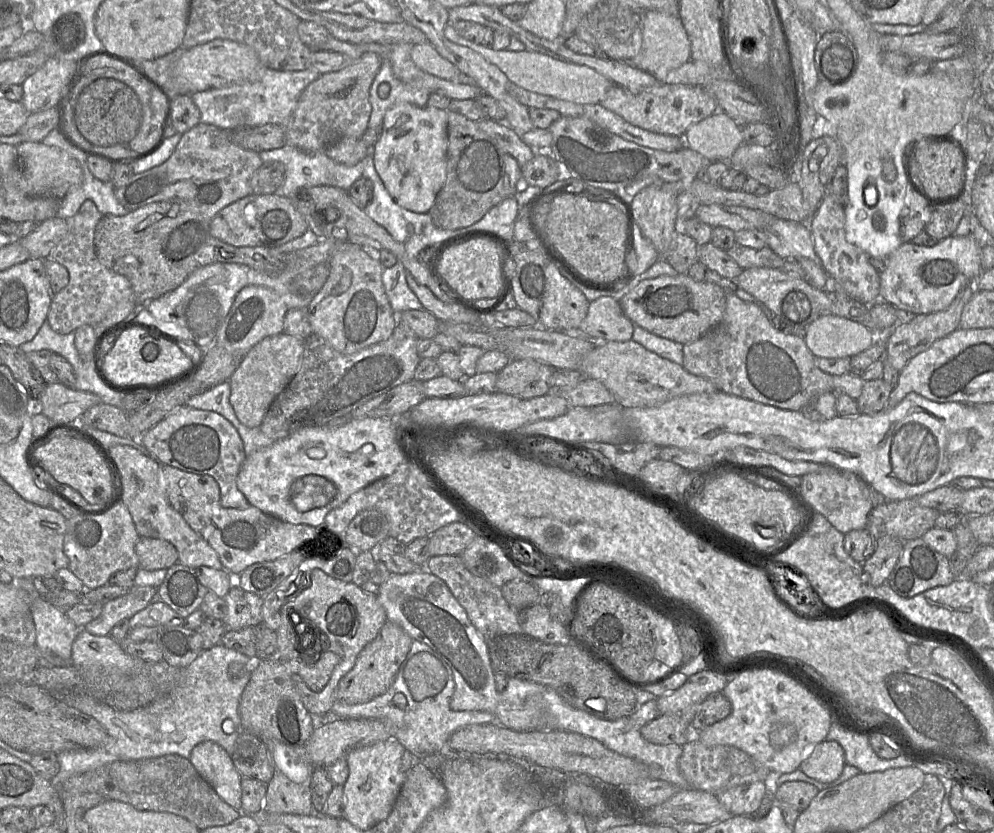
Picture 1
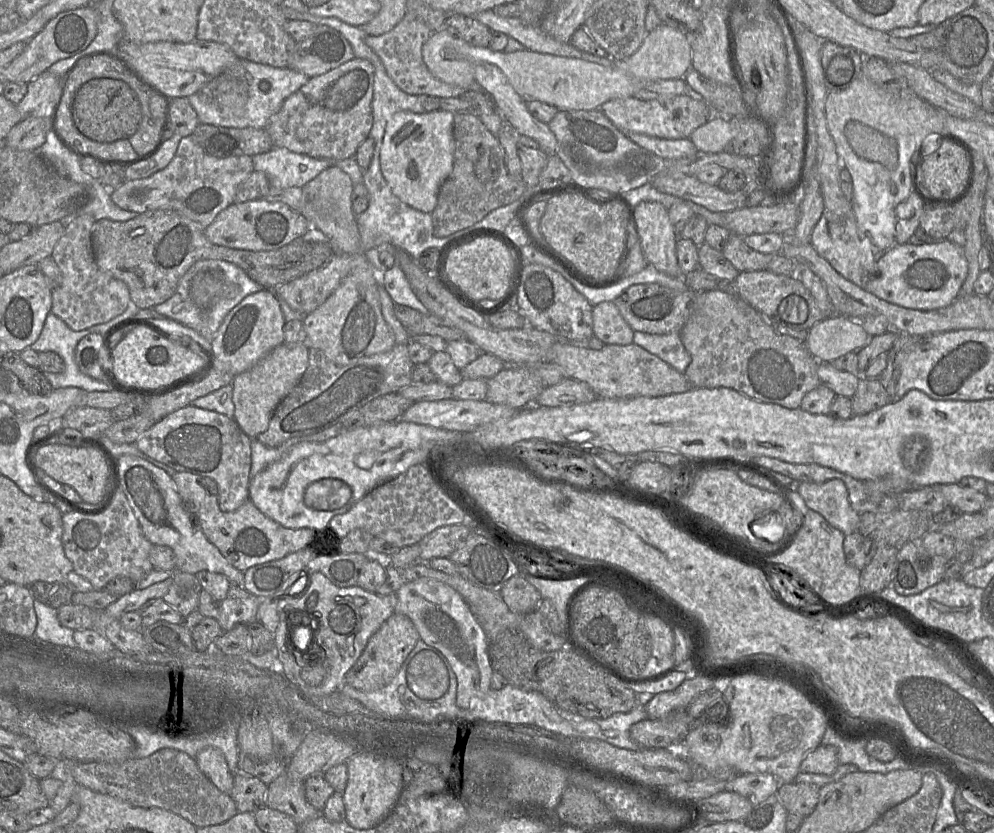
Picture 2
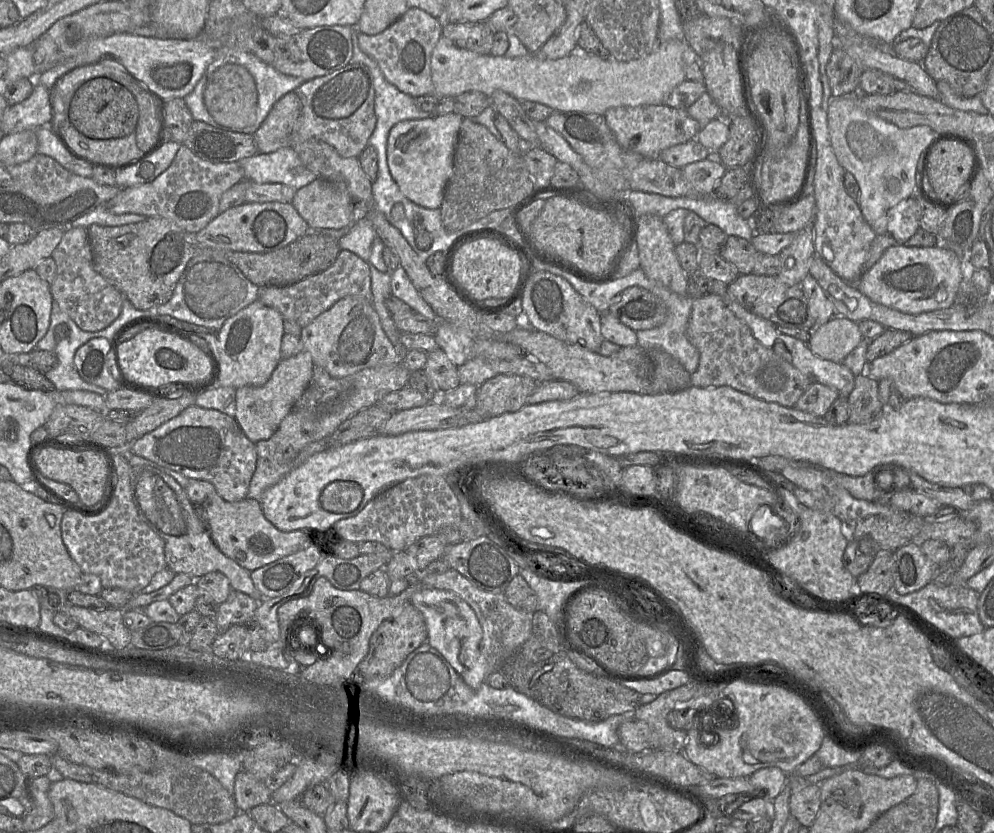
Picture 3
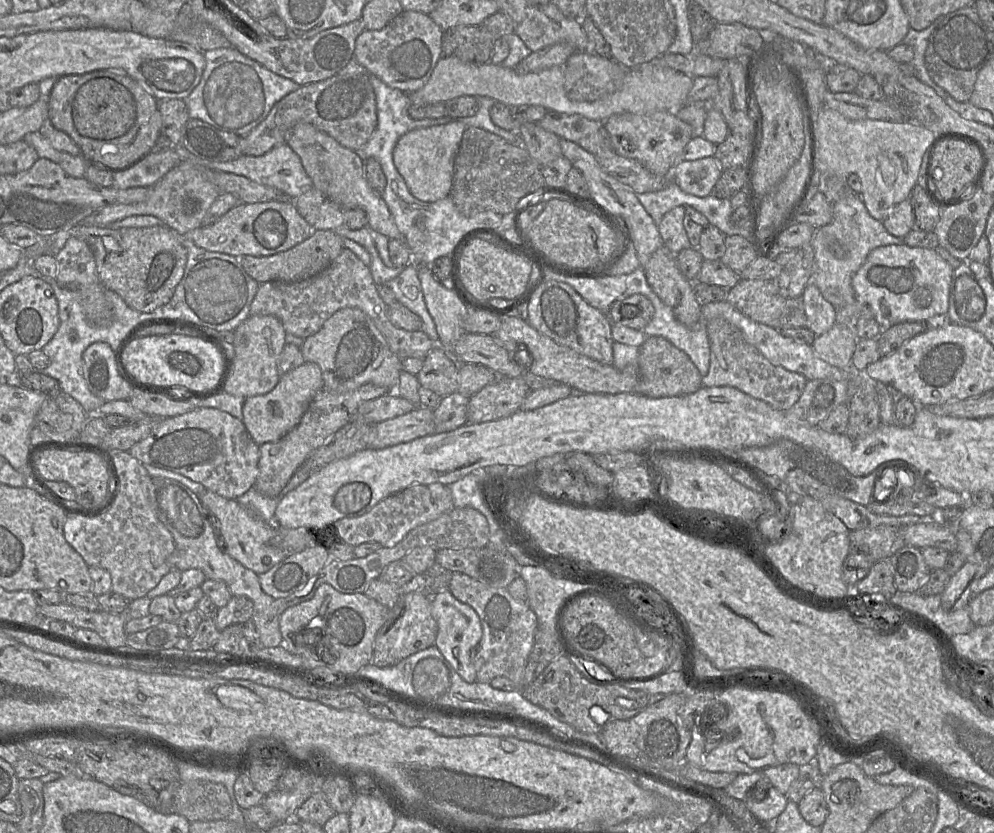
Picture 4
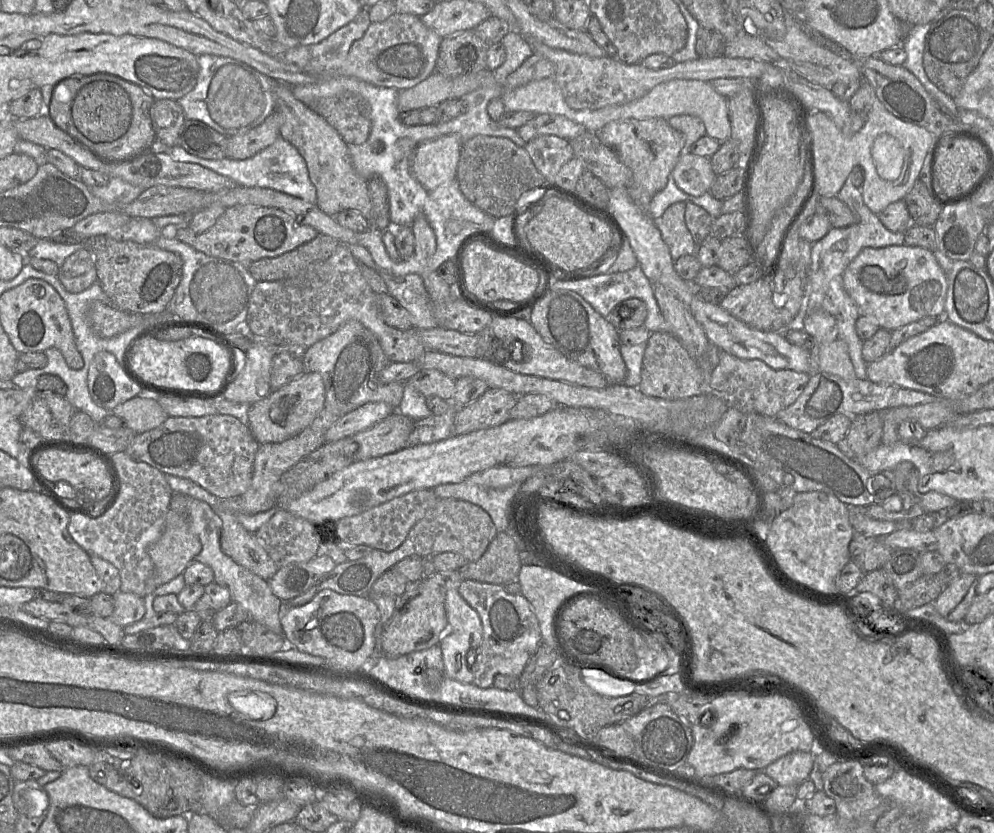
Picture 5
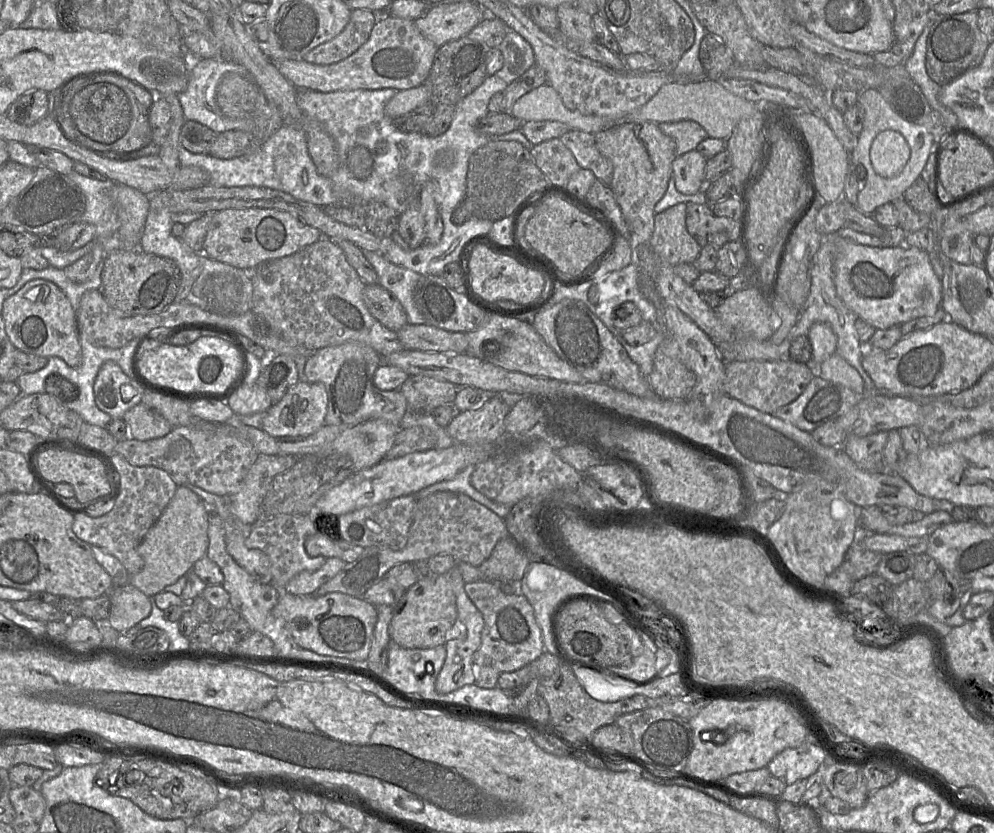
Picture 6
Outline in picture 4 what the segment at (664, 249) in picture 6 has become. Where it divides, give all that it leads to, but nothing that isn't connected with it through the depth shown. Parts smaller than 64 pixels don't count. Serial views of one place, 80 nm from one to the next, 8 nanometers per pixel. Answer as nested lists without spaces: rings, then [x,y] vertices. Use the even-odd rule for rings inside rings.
[[[677,206],[668,211],[658,223],[664,246],[673,254],[691,247],[684,228],[685,206]]]

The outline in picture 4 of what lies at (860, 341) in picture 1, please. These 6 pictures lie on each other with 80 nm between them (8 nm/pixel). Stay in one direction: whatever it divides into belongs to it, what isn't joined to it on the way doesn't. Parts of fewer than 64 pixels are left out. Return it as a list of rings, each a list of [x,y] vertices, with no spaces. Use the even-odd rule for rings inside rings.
[[[836,323],[830,330],[816,336],[811,345],[815,354],[828,364],[849,369],[858,338],[848,326]]]

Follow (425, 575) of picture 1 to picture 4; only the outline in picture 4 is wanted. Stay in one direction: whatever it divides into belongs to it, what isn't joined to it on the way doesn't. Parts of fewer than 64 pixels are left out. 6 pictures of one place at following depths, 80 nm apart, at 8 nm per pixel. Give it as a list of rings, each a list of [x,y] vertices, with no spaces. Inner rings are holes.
[[[442,591],[431,598],[431,615],[438,626],[434,645],[464,681],[476,682],[477,675],[471,660],[471,650],[480,642],[483,629],[475,610],[457,600],[451,592]]]

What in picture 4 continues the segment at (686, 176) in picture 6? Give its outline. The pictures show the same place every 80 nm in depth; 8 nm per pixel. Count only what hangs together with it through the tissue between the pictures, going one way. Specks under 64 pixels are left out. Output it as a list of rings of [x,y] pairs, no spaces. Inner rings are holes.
[[[714,156],[679,161],[672,170],[672,179],[684,192],[697,197],[706,197],[712,194],[723,171]]]

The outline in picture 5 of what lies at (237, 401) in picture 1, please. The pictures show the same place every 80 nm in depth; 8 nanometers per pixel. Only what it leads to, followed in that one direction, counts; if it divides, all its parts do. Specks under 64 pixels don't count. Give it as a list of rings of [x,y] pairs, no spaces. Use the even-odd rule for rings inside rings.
[[[304,372],[266,398],[250,405],[249,428],[260,444],[280,443],[290,439],[306,427],[323,411],[325,386],[317,372]]]

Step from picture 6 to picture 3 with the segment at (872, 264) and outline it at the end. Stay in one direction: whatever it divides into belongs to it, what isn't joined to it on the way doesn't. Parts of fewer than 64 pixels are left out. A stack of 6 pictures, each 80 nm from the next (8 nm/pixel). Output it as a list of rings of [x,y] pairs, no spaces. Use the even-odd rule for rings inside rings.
[[[889,247],[881,258],[863,272],[857,288],[872,301],[907,314],[920,314],[951,307],[958,297],[963,279],[960,257],[943,247]]]

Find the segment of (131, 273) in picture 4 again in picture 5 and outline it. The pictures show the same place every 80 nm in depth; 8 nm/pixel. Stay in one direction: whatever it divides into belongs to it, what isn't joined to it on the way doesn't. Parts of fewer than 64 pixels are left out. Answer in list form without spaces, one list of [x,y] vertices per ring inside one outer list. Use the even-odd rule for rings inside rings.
[[[73,228],[57,231],[49,238],[54,243],[85,243],[94,257],[99,282],[111,304],[123,311],[137,314],[154,314],[166,311],[183,275],[181,257],[153,244],[116,240],[107,235],[81,237]]]

